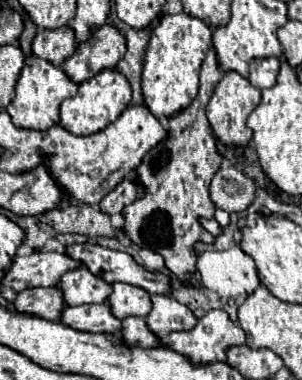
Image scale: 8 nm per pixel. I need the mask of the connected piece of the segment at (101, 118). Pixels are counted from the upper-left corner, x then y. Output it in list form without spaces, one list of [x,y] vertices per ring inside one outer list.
[[[105,69],[97,73],[93,79],[83,81],[79,85],[77,95],[61,103],[61,127],[73,131],[73,135],[93,135],[93,131],[101,131],[101,127],[113,123],[113,119],[117,119],[117,115],[121,115],[121,111],[125,111],[129,103],[131,103],[129,81],[115,69]]]

